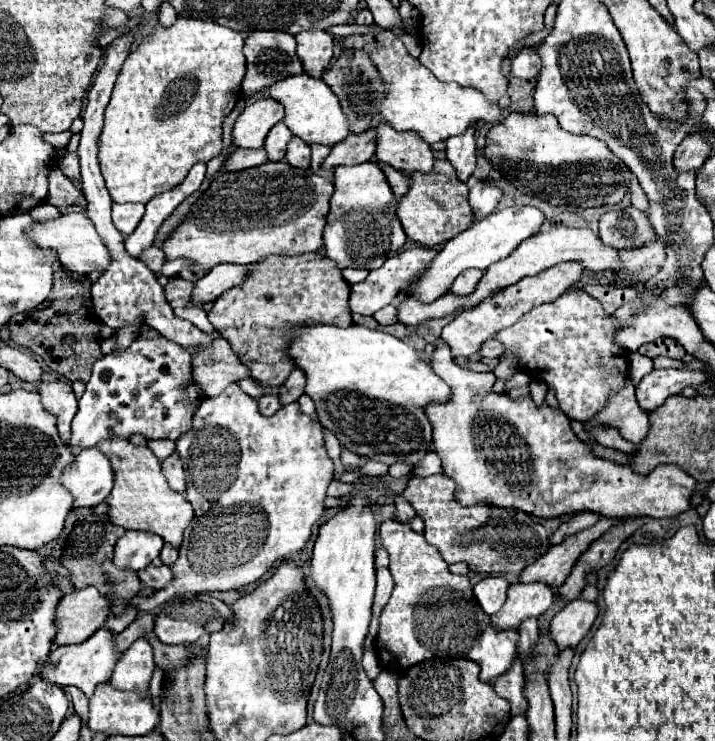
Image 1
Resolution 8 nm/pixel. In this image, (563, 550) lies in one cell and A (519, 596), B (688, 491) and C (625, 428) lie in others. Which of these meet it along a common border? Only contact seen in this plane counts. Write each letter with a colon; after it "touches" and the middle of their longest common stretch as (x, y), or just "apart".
A: touches (539, 580)
B: touches (610, 517)
C: apart

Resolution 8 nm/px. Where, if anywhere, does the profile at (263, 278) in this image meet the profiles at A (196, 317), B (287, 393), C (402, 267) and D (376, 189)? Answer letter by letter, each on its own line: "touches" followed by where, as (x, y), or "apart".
A: touches (212, 325)
B: touches (287, 376)
C: touches (348, 298)
D: touches (334, 262)

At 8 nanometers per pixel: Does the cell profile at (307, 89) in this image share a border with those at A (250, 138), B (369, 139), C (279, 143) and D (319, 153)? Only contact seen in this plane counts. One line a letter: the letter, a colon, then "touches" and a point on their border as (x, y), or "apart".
A: touches (279, 103)
B: touches (341, 140)
C: touches (288, 127)
D: touches (321, 143)

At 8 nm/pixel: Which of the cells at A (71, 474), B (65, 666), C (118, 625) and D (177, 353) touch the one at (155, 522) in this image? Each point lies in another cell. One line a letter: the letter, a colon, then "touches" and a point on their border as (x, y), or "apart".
A: touches (111, 469)
B: apart
C: apart
D: touches (111, 437)

